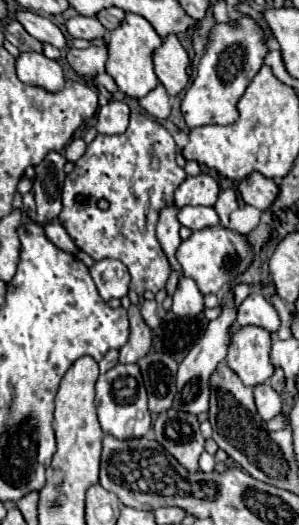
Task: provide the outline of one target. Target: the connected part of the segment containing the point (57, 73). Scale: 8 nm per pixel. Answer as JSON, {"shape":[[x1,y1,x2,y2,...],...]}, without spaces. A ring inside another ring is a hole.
{"shape":[[20,52,16,58,16,74,22,82,42,86,44,90,60,90,64,84,62,68,56,60,46,58,42,52]]}

